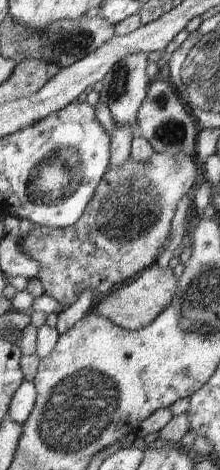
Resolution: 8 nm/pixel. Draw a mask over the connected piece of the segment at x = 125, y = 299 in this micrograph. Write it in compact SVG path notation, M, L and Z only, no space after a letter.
M155 263L141 271L135 279L113 289L101 303L94 304L90 310L123 329L129 331L143 329L147 325L151 325L167 309L167 305L171 303L171 299L177 291L177 280L171 268L161 269Z

